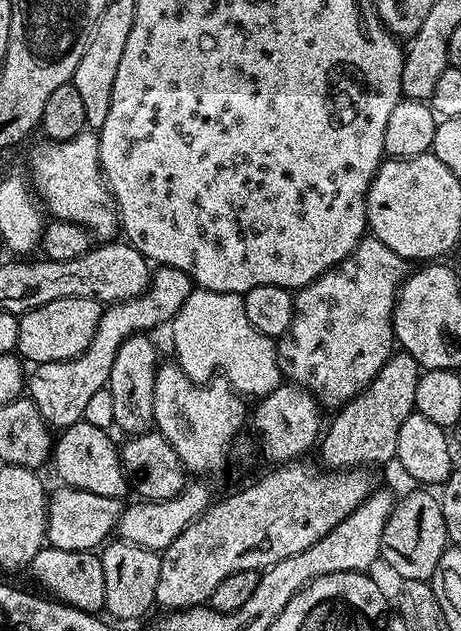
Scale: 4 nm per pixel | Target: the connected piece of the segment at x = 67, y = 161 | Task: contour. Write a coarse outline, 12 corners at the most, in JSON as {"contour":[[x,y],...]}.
{"contour":[[100,136],[43,141],[28,155],[47,214],[93,240],[120,231]]}

